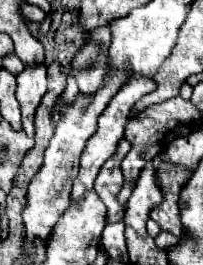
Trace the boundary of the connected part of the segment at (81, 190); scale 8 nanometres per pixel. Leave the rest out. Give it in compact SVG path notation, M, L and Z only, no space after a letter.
M134 78L134 82L130 82L130 86L122 86L118 90L118 94L110 100L110 104L106 106L106 110L102 112L102 116L98 118L98 130L94 132L94 136L86 142L86 148L80 156L80 172L78 176L74 178L74 186L72 186L72 194L70 194L70 200L76 202L80 198L86 196L86 192L92 190L92 184L94 184L94 178L98 176L98 170L102 168L102 164L116 152L116 146L118 146L118 140L124 136L124 124L128 122L128 116L130 116L130 106L134 106L134 102L138 98L142 98L144 94L148 94L148 90L154 88L154 82L152 78Z

